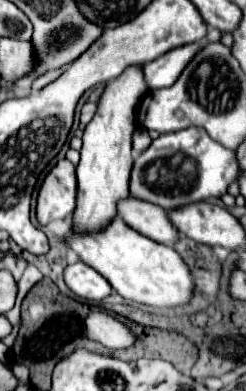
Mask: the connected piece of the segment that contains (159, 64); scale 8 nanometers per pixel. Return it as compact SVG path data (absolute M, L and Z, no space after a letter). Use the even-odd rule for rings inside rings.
M204 42L174 48L170 52L162 54L158 60L152 60L150 64L144 64L142 72L144 72L146 86L150 90L154 90L154 88L166 88L166 86L174 84L174 80L180 76L182 68L190 62L194 52L198 52L198 48L202 48L202 44Z

